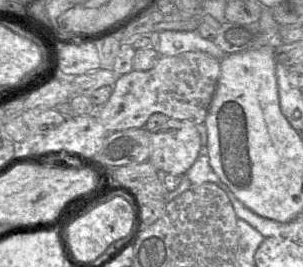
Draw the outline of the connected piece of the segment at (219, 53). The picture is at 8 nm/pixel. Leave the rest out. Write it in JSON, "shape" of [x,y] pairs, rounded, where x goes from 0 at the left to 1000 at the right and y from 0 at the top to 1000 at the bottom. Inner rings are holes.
{"shape":[[[545,112],[525,124],[521,199],[531,210],[574,210],[620,191],[677,195],[729,225],[746,206],[706,154],[677,146],[647,116]]]}

